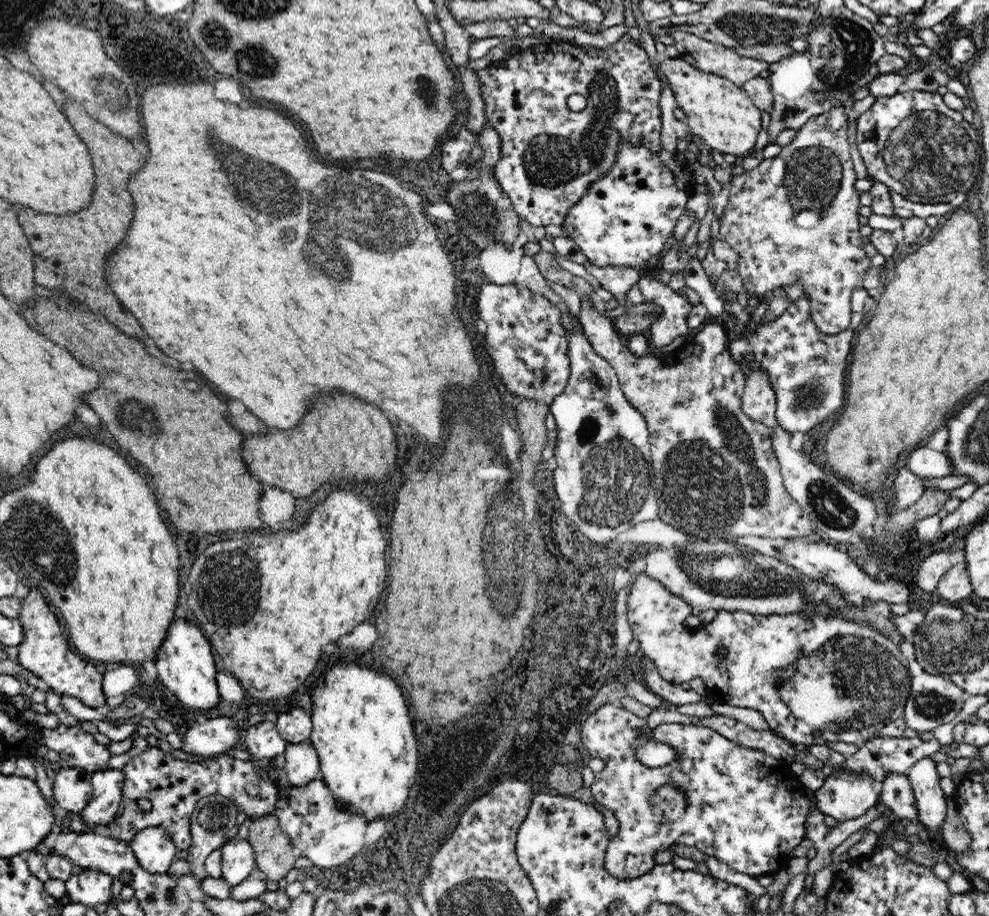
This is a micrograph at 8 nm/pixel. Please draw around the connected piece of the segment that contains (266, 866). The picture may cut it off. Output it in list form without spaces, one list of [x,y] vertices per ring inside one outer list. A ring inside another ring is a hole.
[[[274,813],[253,819],[247,839],[254,847],[256,872],[268,880],[278,883],[294,868],[298,853]]]

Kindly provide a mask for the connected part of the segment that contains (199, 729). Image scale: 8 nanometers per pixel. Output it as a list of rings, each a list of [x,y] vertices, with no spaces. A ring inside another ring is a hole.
[[[233,717],[205,719],[183,735],[181,750],[205,759],[209,756],[212,758],[215,754],[220,755],[238,744],[239,730]]]

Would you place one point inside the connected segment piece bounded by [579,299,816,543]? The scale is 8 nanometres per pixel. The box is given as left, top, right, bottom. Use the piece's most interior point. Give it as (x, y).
(716, 476)

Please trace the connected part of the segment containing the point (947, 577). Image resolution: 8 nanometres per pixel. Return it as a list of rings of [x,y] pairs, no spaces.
[[[964,561],[954,564],[952,569],[942,576],[934,591],[939,596],[940,602],[958,605],[964,602],[964,598],[968,598],[973,592],[967,563]]]

